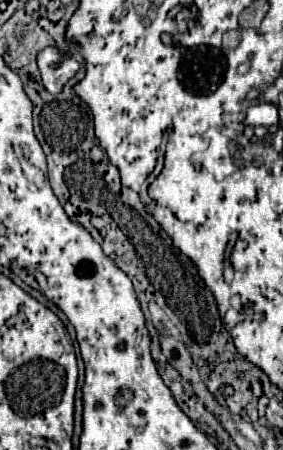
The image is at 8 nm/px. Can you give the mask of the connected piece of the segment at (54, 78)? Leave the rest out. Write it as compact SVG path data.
M45 48L39 56L37 56L37 64L41 70L41 78L43 78L43 86L47 88L47 92L57 94L61 92L63 84L75 76L75 72L79 70L79 64L73 58L65 58L55 50L55 48Z

